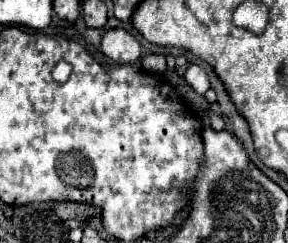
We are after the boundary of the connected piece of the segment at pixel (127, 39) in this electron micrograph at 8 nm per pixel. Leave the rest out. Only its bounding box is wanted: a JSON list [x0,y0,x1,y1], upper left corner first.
[102,28,140,64]

